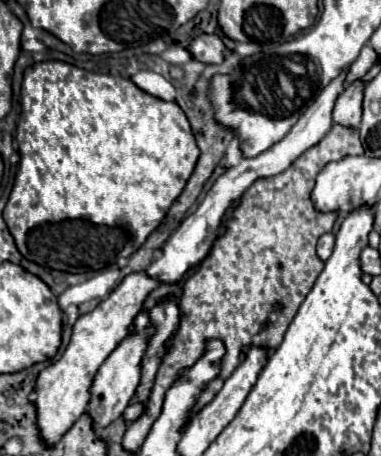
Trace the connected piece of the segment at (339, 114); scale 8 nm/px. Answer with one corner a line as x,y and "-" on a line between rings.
357,80
353,86
347,86
343,94
339,94
333,110
333,120
343,126
359,126
361,124
361,94
365,90
365,82

